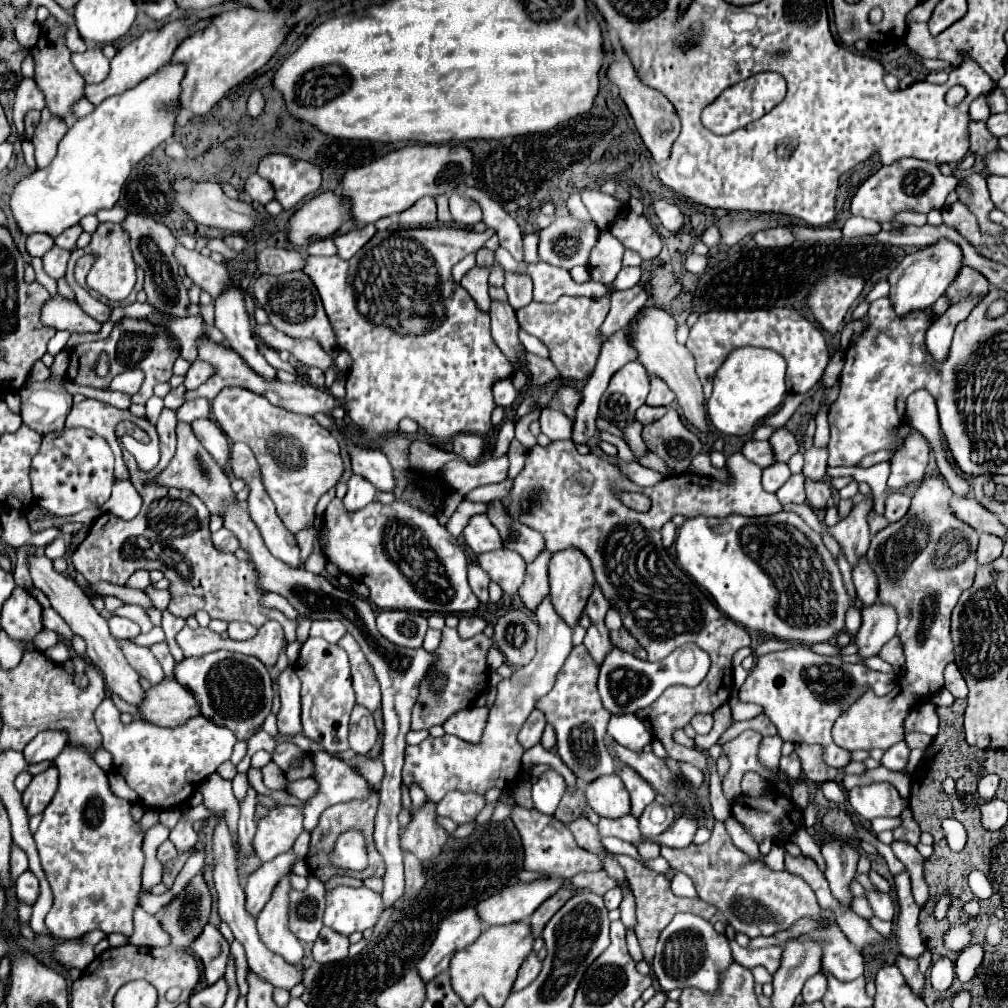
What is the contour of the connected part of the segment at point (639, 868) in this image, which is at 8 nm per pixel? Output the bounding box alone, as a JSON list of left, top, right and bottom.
[615,856,717,962]

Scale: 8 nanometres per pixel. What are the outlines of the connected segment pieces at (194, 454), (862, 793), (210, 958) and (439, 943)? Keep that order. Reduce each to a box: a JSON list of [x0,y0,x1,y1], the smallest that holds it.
[[157,422,237,518],[847,784,909,820],[191,924,229,986],[415,908,483,982]]

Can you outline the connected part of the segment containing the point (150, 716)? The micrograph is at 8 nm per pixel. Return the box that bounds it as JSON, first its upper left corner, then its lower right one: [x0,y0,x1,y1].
[139,678,199,728]

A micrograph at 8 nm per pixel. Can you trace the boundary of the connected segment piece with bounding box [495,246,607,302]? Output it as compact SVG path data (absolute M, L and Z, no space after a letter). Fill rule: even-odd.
M500 246L495 251L495 262L498 262L507 268L507 270L523 270L529 272L533 278L535 292L533 292L533 301L535 302L556 302L563 294L569 296L605 296L607 294L607 286L599 284L599 282L585 282L585 284L577 284L573 282L571 274L563 268L551 266L547 262L537 262L537 264L517 264L513 262L511 254Z

